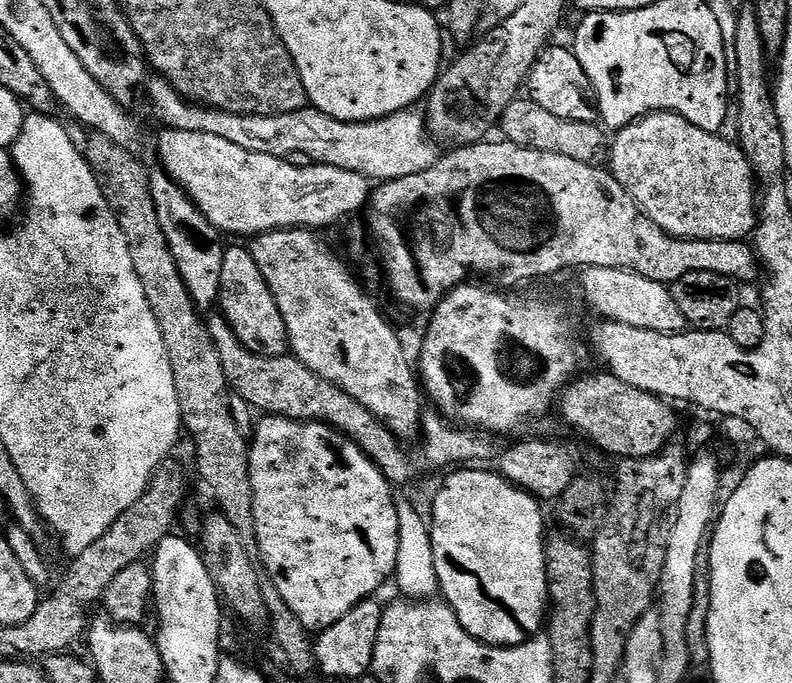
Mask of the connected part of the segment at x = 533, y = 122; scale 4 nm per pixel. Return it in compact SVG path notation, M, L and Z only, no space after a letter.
M517 98L510 102L510 106L506 106L498 128L499 131L504 131L503 139L507 141L507 143L517 144L523 148L538 150L539 152L562 154L562 158L575 158L578 162L586 162L587 164L596 164L597 161L599 161L599 156L602 155L603 157L606 152L606 138L604 142L606 132L599 123L570 122L570 118L557 118L554 114L542 110L542 106L538 106L538 102L527 98Z

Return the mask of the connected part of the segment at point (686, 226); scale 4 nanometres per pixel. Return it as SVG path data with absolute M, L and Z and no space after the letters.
M651 112L648 115L644 116L640 120L636 120L634 123L627 124L626 127L619 129L613 136L615 136L613 142L611 139L610 147L608 150L608 159L610 158L610 162L608 162L609 169L614 176L615 180L619 182L623 188L630 193L630 195L634 198L635 202L639 207L643 210L643 212L650 217L651 221L654 222L655 225L658 225L662 231L671 234L674 237L681 237L683 240L741 240L747 239L756 229L756 217L758 215L758 184L753 174L752 167L749 164L749 160L746 158L744 151L740 148L740 146L735 141L728 141L720 135L719 133L713 133L702 130L698 126L694 126L692 122L690 122L686 118L682 118L681 115L678 115L676 112Z

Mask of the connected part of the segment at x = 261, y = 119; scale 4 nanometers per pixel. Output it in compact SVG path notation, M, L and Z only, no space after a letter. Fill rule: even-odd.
M152 78L147 81L148 100L162 120L164 128L178 130L194 130L198 134L214 134L218 138L226 138L226 142L234 142L234 146L242 146L242 150L254 154L270 154L271 156L288 156L302 152L308 154L313 162L326 166L338 166L338 170L354 170L354 174L362 174L372 182L410 178L410 174L422 174L422 170L430 170L438 159L437 141L433 140L423 115L416 110L395 112L386 118L378 118L370 122L342 122L338 118L330 118L311 106L298 110L294 114L278 114L277 116L239 116L226 110L210 108L195 103L183 96L174 86L163 78Z

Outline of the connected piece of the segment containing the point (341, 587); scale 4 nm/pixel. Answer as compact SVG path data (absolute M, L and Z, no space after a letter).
M265 415L264 420L256 428L256 437L251 437L248 449L248 465L250 466L250 486L252 487L252 498L254 500L254 530L256 531L256 552L259 563L266 573L267 579L278 586L278 594L286 601L286 606L298 618L302 626L309 630L323 630L334 626L342 614L350 614L358 602L375 597L376 591L384 583L393 579L396 563L398 562L398 510L396 509L397 497L392 496L393 485L388 483L388 479L374 466L370 458L352 440L341 436L336 429L329 424L313 424L307 420L291 420L285 416Z

